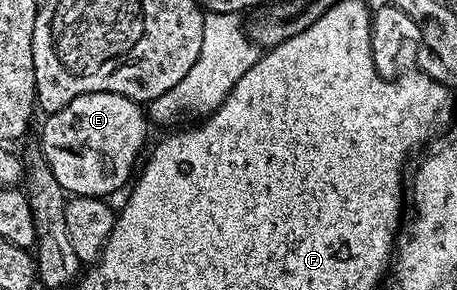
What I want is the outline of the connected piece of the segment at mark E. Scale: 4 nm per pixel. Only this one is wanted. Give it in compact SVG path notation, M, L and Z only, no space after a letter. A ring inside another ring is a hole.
M93 92L77 96L44 119L41 158L57 176L57 184L64 192L71 196L111 196L107 194L128 185L131 165L149 127L148 115L140 103L113 92Z

